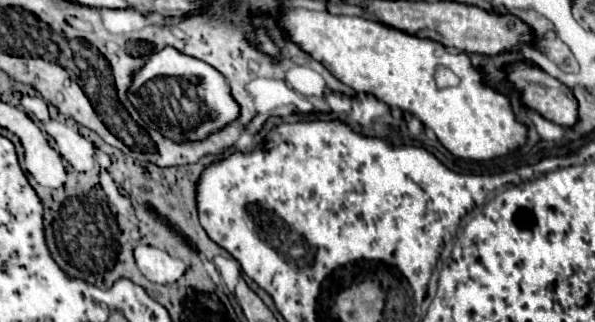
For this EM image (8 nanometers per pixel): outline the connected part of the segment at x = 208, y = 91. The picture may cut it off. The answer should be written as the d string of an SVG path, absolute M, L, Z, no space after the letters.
M175 48L153 52L145 68L137 72L127 96L151 128L177 142L191 134L195 140L203 140L239 116L239 106L229 92L227 80L213 66L193 60Z

